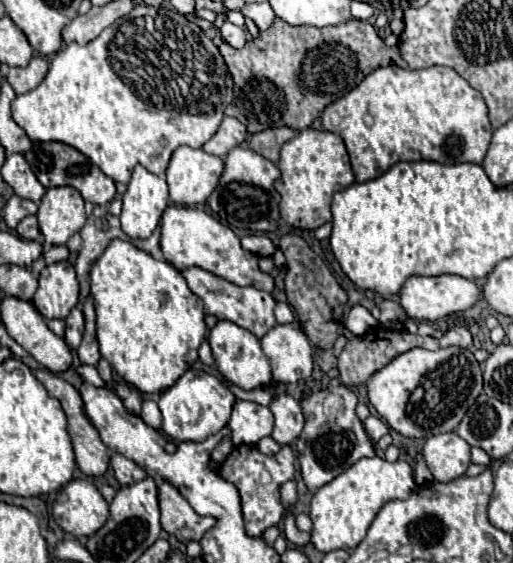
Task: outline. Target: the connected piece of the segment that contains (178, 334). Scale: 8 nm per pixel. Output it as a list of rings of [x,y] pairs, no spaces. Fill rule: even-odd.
[[[114,240],[90,270],[90,296],[96,310],[100,354],[110,362],[118,376],[140,392],[152,394],[170,388],[196,360],[198,348],[206,338],[204,304],[188,288],[182,274],[168,262],[154,260],[130,242]]]

